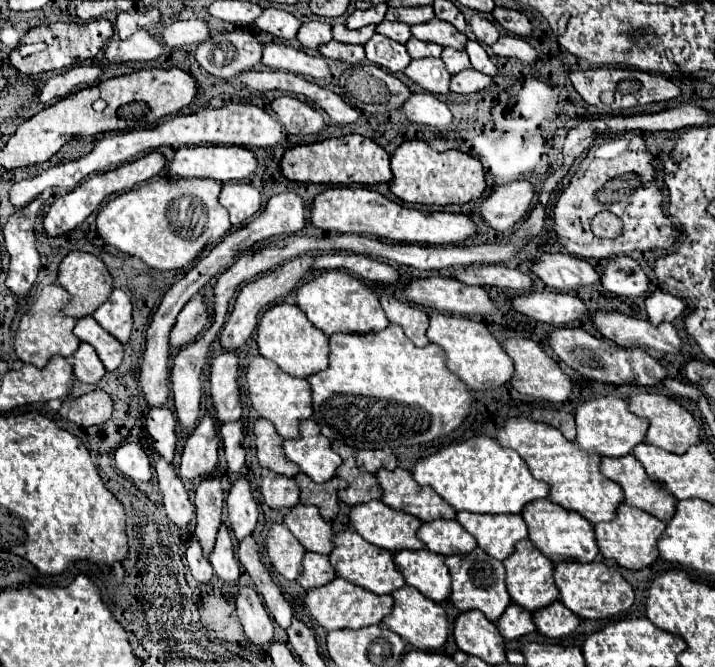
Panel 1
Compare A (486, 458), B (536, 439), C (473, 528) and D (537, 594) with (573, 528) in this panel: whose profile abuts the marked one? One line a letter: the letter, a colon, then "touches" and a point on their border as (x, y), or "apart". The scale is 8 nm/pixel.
A: touches (531, 500)
B: touches (569, 510)
C: touches (525, 524)
D: touches (539, 551)

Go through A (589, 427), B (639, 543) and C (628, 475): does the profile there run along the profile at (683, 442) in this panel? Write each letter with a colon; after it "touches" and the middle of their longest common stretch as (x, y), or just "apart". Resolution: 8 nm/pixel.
A: touches (639, 416)
B: apart
C: apart

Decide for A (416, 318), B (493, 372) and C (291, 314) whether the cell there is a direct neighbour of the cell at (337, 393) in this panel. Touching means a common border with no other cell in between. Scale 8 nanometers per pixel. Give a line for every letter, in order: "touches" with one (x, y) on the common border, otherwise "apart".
A: touches (407, 337)
B: touches (449, 369)
C: touches (328, 360)

